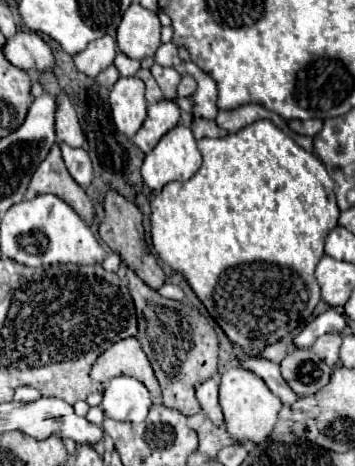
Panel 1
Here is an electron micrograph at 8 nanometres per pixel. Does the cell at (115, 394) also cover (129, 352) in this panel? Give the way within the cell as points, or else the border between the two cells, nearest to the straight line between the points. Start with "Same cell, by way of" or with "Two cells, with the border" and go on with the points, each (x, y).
Two cells, with the border (103, 384), (107, 384), (109, 380), (122, 375), (133, 377), (135, 380), (141, 381), (145, 388), (148, 388), (154, 402)

